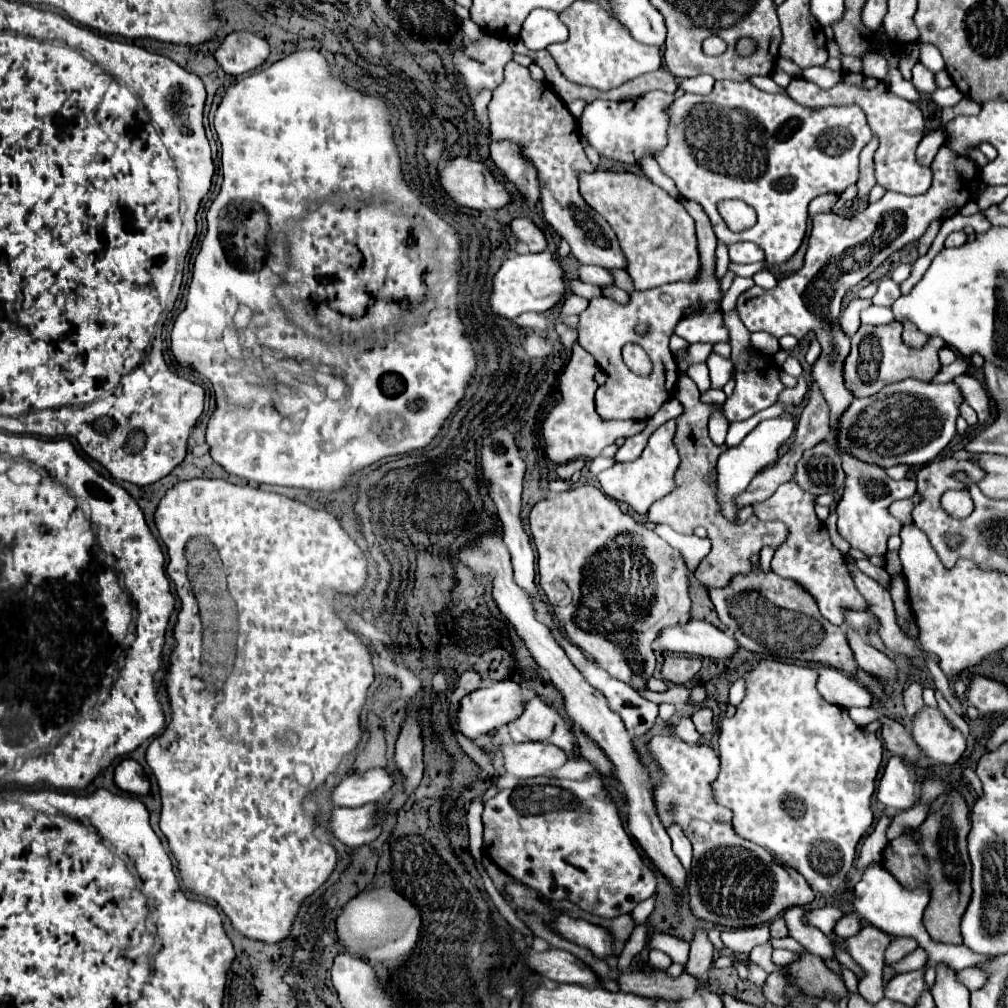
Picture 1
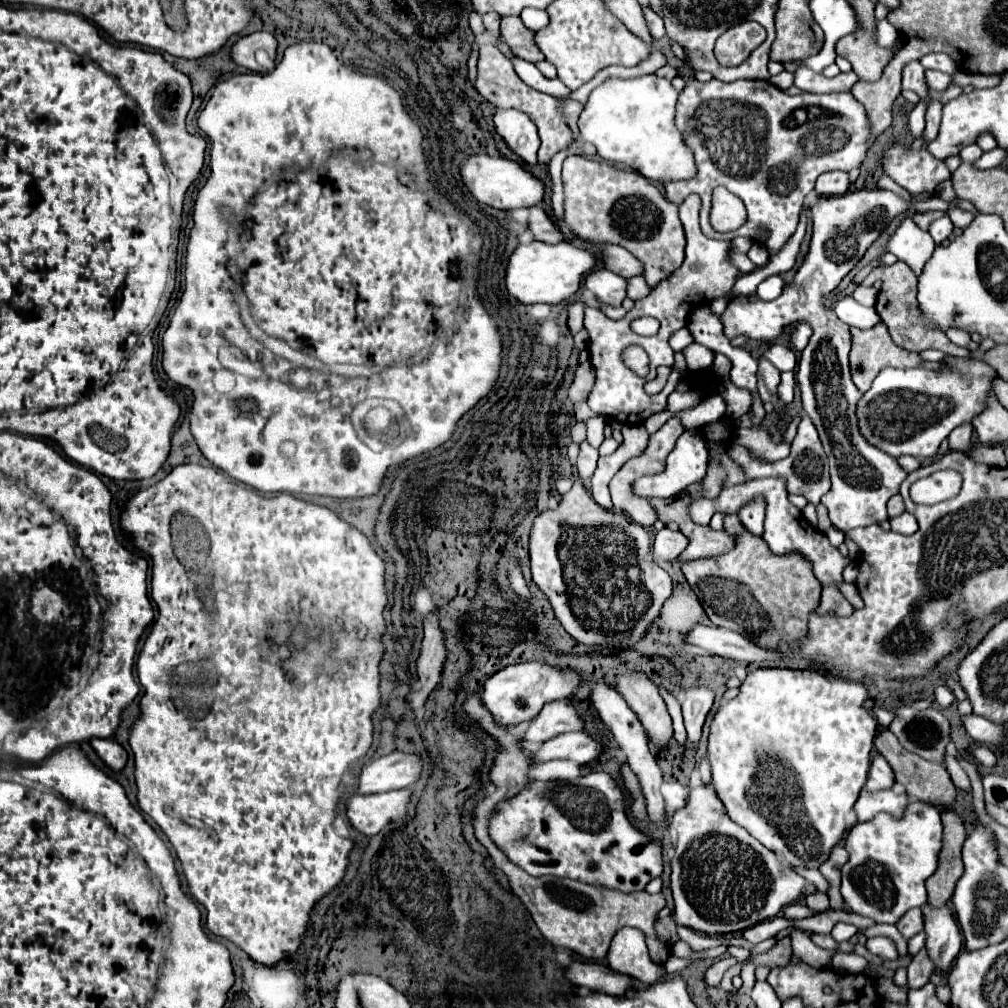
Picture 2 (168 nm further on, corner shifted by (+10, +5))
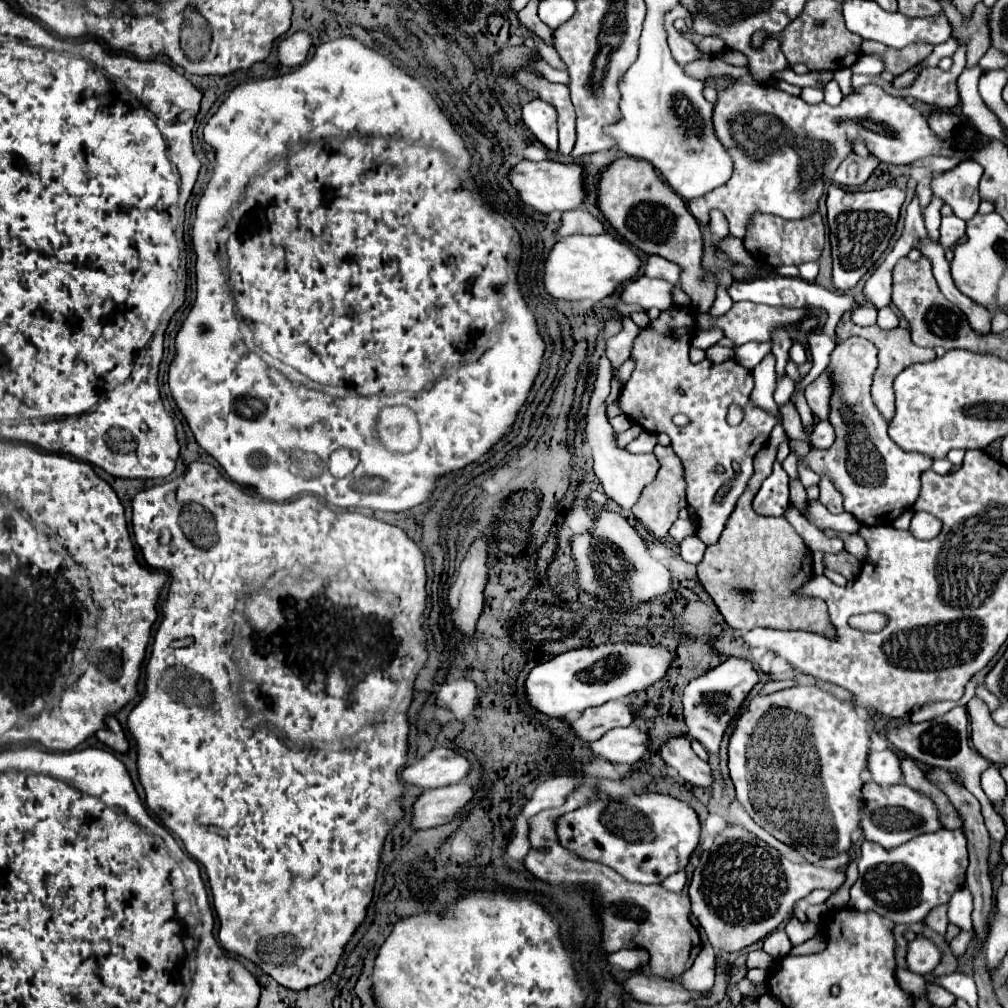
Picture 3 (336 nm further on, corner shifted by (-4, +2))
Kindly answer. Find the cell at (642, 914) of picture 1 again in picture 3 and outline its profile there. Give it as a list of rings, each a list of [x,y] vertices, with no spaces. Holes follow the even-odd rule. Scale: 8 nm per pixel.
[[[680,871],[680,873],[674,873],[674,875],[670,875],[664,883],[662,883],[666,889],[670,889],[670,891],[682,891],[684,887],[686,887],[686,871]]]

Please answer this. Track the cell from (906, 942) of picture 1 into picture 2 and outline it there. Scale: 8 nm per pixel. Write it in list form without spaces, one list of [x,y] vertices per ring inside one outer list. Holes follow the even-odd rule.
[[[912,908],[912,910],[908,910],[904,916],[902,916],[902,920],[898,920],[898,924],[896,924],[896,928],[902,932],[902,936],[908,940],[908,938],[912,938],[912,936],[916,936],[922,928],[924,928],[924,916],[922,916],[922,910],[920,908]]]

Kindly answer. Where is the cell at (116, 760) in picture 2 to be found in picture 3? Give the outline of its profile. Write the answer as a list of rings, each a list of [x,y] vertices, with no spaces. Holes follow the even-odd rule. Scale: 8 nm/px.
[[[112,715],[106,717],[106,729],[96,731],[96,737],[98,737],[104,745],[108,745],[110,749],[114,749],[114,751],[118,751],[118,753],[128,751],[128,739],[126,739],[126,735],[124,735],[120,723],[118,723]]]

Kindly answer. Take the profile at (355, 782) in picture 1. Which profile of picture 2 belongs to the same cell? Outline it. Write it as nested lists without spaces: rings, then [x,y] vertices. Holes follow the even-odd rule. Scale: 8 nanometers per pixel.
[[[392,752],[370,760],[358,776],[356,794],[376,794],[414,784],[420,776],[422,760],[416,754]]]

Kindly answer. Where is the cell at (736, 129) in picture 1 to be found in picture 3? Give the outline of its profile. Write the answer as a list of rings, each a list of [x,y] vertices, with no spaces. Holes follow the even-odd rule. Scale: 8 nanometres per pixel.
[[[734,81],[726,87],[726,91],[720,95],[714,107],[714,127],[716,135],[720,135],[720,141],[724,141],[724,147],[728,147],[728,153],[736,163],[736,173],[728,183],[724,183],[724,187],[718,187],[704,199],[692,199],[692,203],[688,203],[688,209],[698,219],[700,225],[708,225],[710,211],[720,209],[730,223],[730,233],[740,239],[744,237],[748,217],[752,217],[756,211],[772,213],[784,219],[802,219],[814,213],[818,209],[818,199],[822,195],[824,181],[832,179],[832,173],[840,165],[840,159],[844,159],[844,155],[852,151],[854,141],[862,141],[872,155],[876,155],[884,163],[894,163],[894,165],[908,165],[928,155],[970,159],[974,151],[988,145],[988,139],[982,135],[976,137],[976,143],[958,141],[958,147],[956,139],[940,139],[928,127],[926,117],[916,107],[906,103],[906,99],[888,95],[876,85],[860,87],[856,89],[856,95],[842,99],[838,107],[830,107],[826,103],[808,105],[800,97],[792,97],[774,87],[756,87],[746,83],[742,85],[740,81]]]

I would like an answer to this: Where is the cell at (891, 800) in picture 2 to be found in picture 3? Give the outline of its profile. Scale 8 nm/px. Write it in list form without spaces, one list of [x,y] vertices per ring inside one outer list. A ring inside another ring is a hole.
[[[864,783],[862,787],[862,815],[860,815],[860,827],[864,831],[864,837],[868,841],[874,841],[882,845],[884,849],[898,847],[902,843],[908,843],[916,835],[922,833],[934,833],[942,829],[938,807],[930,797],[926,797],[920,791],[910,789],[904,783],[898,785],[878,785],[878,783]]]

